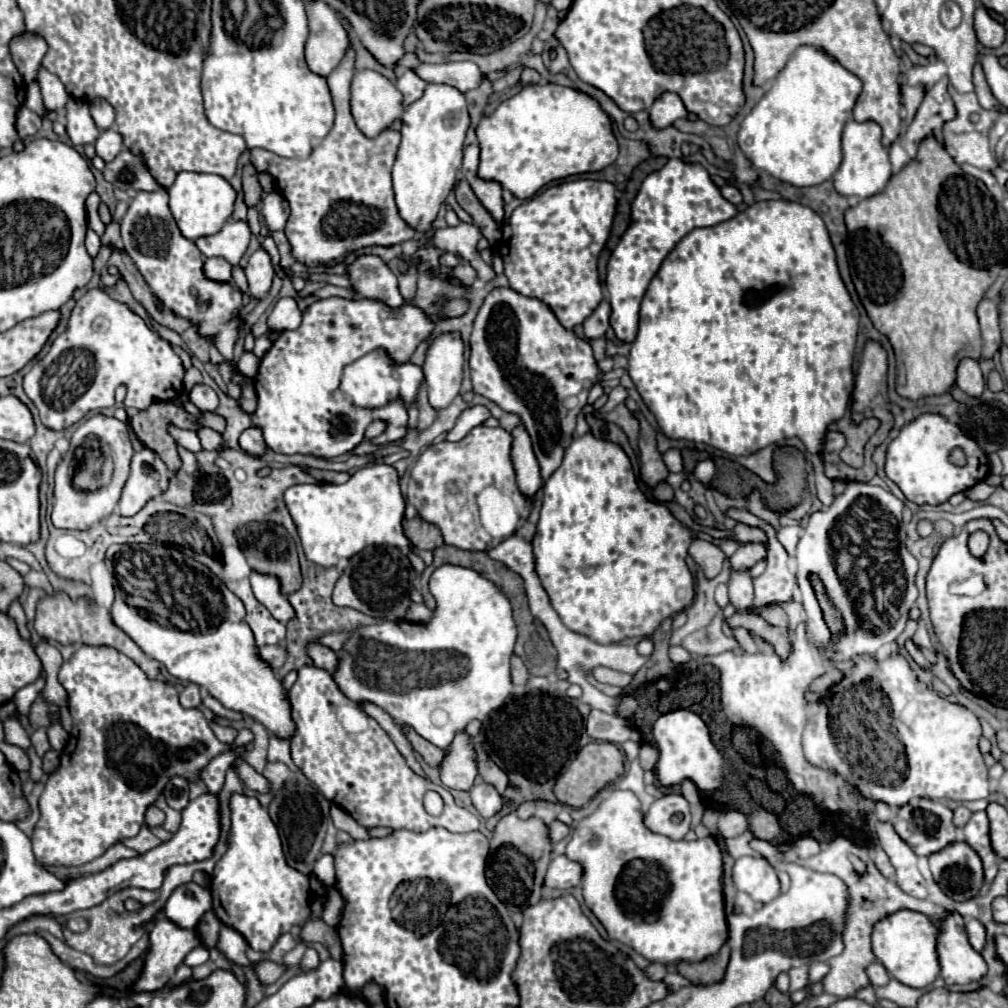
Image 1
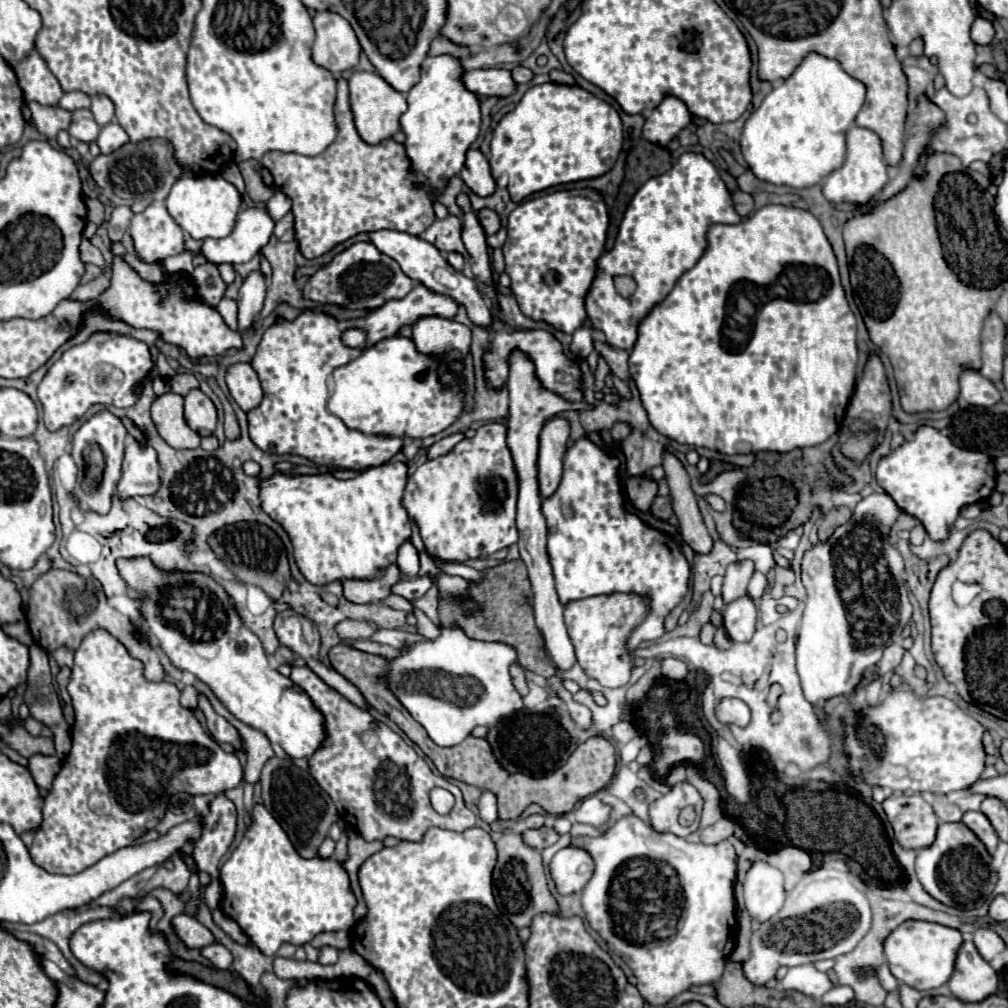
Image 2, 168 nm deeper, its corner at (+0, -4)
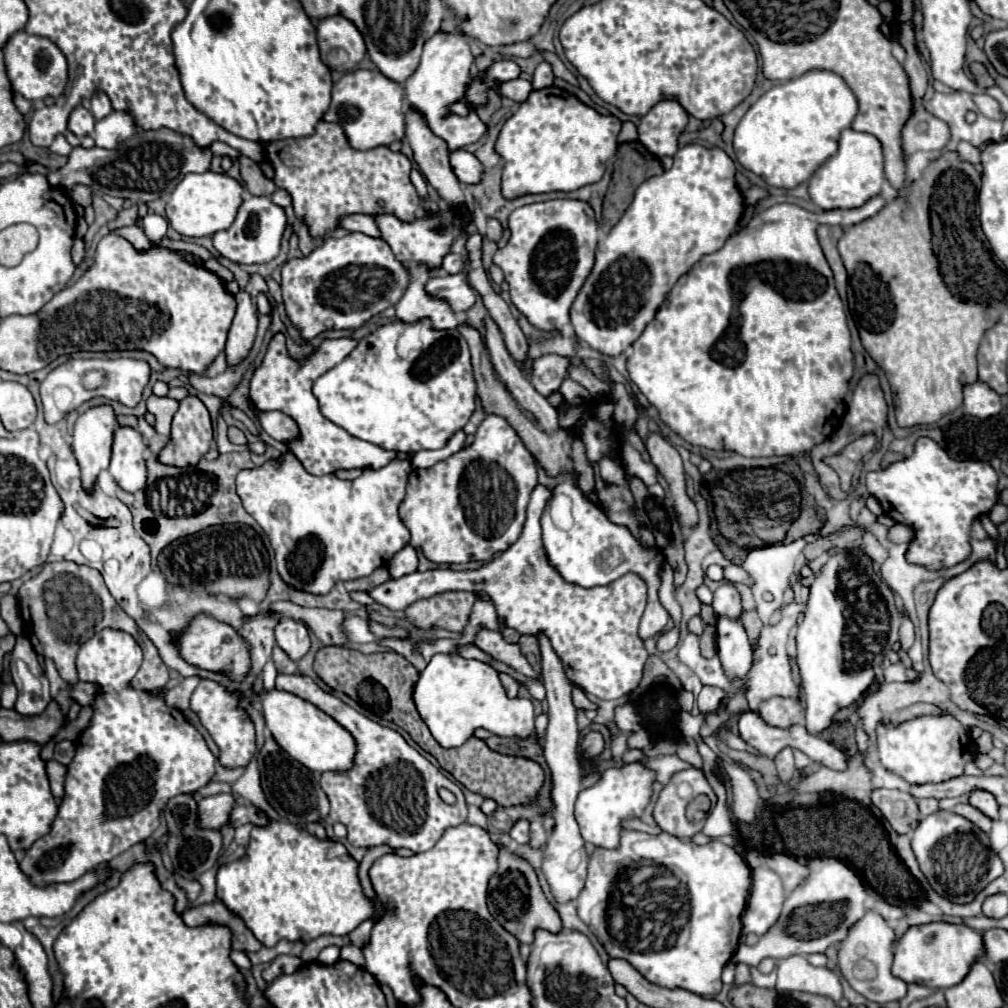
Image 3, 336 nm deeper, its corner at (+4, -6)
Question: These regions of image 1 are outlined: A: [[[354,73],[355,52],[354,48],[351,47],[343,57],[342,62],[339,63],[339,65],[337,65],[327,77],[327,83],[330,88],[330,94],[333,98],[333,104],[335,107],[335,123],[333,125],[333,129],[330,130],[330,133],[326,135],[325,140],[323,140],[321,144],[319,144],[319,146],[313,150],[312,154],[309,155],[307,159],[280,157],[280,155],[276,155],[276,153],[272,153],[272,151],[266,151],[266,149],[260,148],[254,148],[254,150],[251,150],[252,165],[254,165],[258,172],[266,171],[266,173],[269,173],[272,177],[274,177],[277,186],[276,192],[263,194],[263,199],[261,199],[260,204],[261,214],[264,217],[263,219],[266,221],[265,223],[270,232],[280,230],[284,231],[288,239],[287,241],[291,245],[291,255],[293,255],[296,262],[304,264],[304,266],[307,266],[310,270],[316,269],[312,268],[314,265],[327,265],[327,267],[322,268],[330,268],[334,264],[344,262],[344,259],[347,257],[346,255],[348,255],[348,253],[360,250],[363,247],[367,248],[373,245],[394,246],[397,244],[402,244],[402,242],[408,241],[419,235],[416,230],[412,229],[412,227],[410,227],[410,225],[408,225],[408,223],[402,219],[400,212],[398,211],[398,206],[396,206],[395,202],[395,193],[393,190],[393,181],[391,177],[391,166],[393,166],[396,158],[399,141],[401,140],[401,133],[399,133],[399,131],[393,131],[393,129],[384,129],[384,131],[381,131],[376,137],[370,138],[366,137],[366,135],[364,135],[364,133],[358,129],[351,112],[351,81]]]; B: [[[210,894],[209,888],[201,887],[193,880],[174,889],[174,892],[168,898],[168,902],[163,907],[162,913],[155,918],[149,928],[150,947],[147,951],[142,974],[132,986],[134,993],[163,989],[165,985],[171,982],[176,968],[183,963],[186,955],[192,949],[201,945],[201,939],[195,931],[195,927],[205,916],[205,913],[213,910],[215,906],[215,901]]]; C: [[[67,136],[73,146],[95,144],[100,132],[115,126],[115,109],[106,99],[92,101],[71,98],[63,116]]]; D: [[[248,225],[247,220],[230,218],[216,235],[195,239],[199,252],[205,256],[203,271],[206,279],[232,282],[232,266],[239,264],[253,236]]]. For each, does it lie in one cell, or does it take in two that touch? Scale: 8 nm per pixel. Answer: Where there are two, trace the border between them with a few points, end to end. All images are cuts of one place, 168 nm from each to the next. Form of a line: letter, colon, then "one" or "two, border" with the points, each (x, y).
A: two, border (277, 191), (284, 197), (289, 206), (289, 214), (283, 229)
B: two, border (160, 914), (180, 926), (194, 928)
C: two, border (88, 103), (90, 116), (101, 130)
D: two, border (205, 258), (219, 256), (232, 265)

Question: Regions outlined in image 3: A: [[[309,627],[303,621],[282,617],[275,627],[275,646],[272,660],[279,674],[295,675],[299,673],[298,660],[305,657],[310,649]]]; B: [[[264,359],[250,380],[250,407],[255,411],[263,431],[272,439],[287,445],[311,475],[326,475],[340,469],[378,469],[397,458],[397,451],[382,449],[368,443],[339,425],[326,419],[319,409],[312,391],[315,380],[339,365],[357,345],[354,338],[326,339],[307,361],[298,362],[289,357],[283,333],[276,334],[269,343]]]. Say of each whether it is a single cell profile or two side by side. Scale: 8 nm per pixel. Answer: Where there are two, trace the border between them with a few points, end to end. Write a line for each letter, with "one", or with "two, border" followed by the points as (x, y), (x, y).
A: two, border (276, 642), (286, 653), (296, 661)
B: two, border (256, 412), (273, 409), (280, 410), (293, 420), (298, 427), (298, 438), (287, 445)

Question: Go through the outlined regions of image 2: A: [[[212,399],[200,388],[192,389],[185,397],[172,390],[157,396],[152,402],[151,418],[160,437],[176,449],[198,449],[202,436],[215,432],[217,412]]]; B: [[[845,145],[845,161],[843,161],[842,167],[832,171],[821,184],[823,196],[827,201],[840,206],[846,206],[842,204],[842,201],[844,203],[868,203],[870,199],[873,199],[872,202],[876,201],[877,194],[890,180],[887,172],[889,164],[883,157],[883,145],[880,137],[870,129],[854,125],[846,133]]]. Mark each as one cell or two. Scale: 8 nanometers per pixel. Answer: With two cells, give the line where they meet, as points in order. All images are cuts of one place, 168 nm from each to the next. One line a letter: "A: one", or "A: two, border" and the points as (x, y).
A: two, border (183, 397), (182, 406), (185, 421), (201, 436)
B: one

